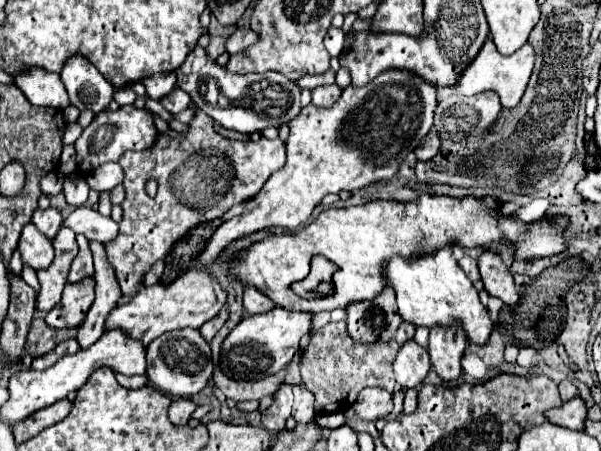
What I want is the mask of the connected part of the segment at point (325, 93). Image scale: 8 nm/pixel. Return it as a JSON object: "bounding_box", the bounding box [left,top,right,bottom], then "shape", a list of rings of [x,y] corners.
{"bounding_box":[312,84,342,108],"shape":[[[330,84],[330,86],[320,86],[316,90],[312,90],[312,104],[314,106],[324,106],[330,108],[342,94],[342,88],[338,84]]]}

